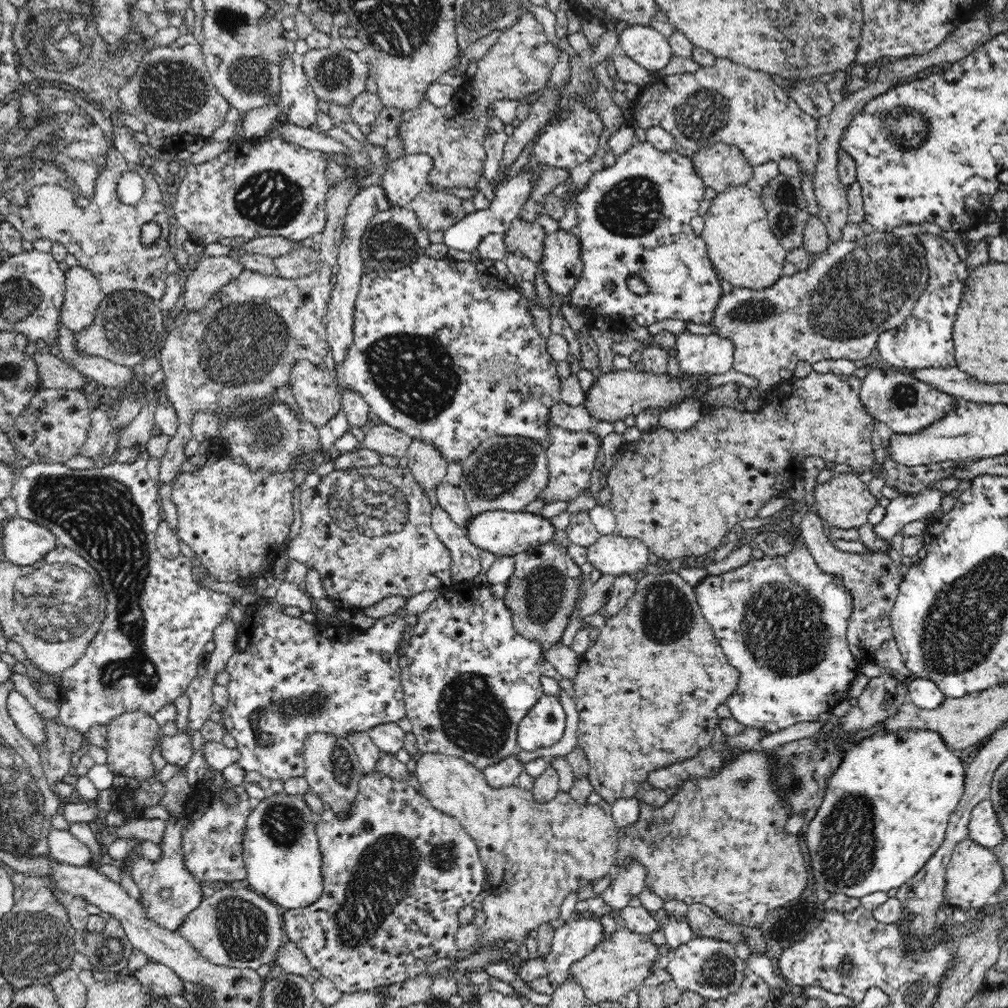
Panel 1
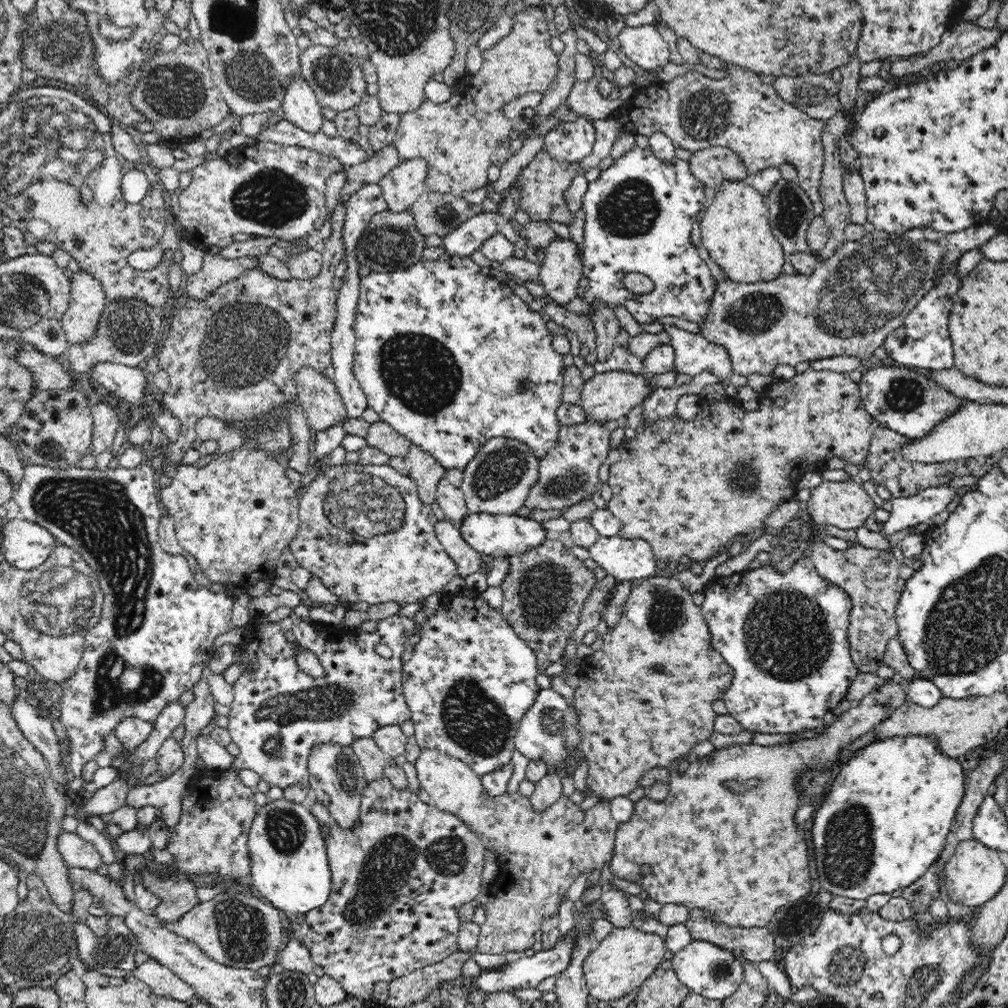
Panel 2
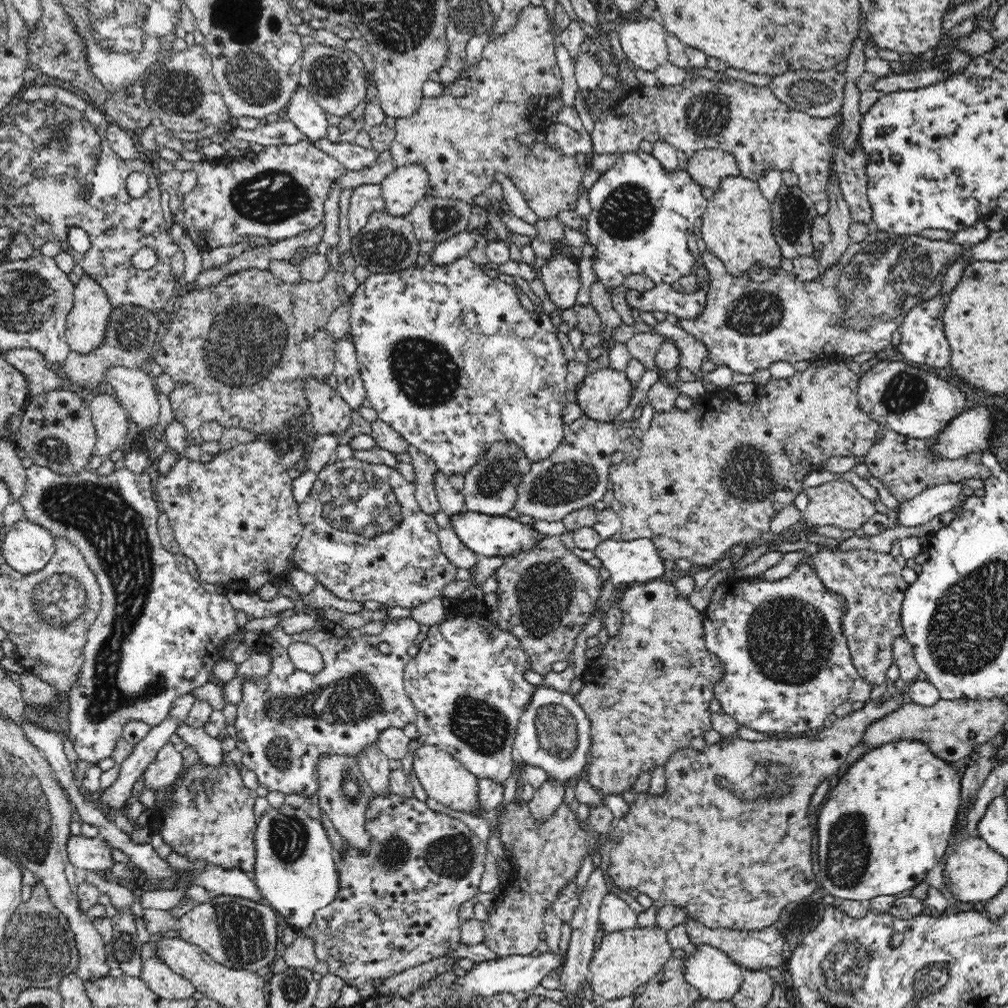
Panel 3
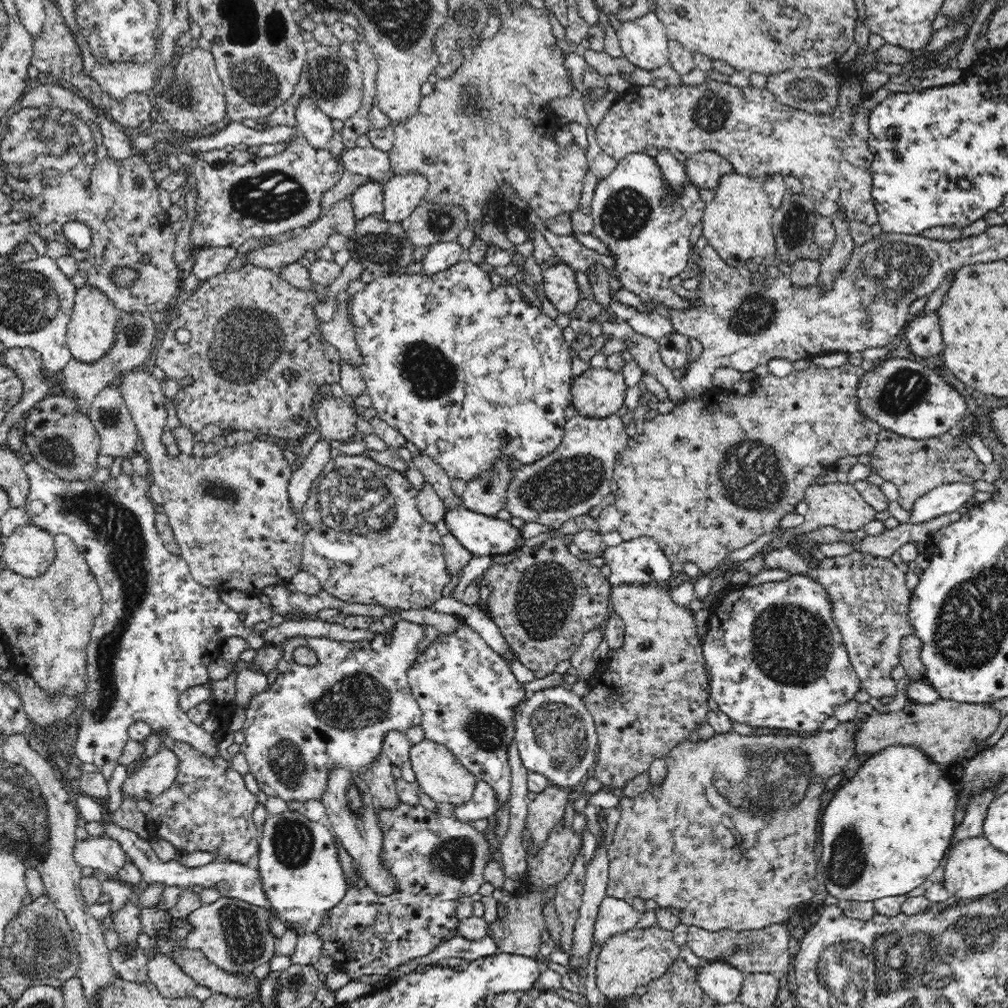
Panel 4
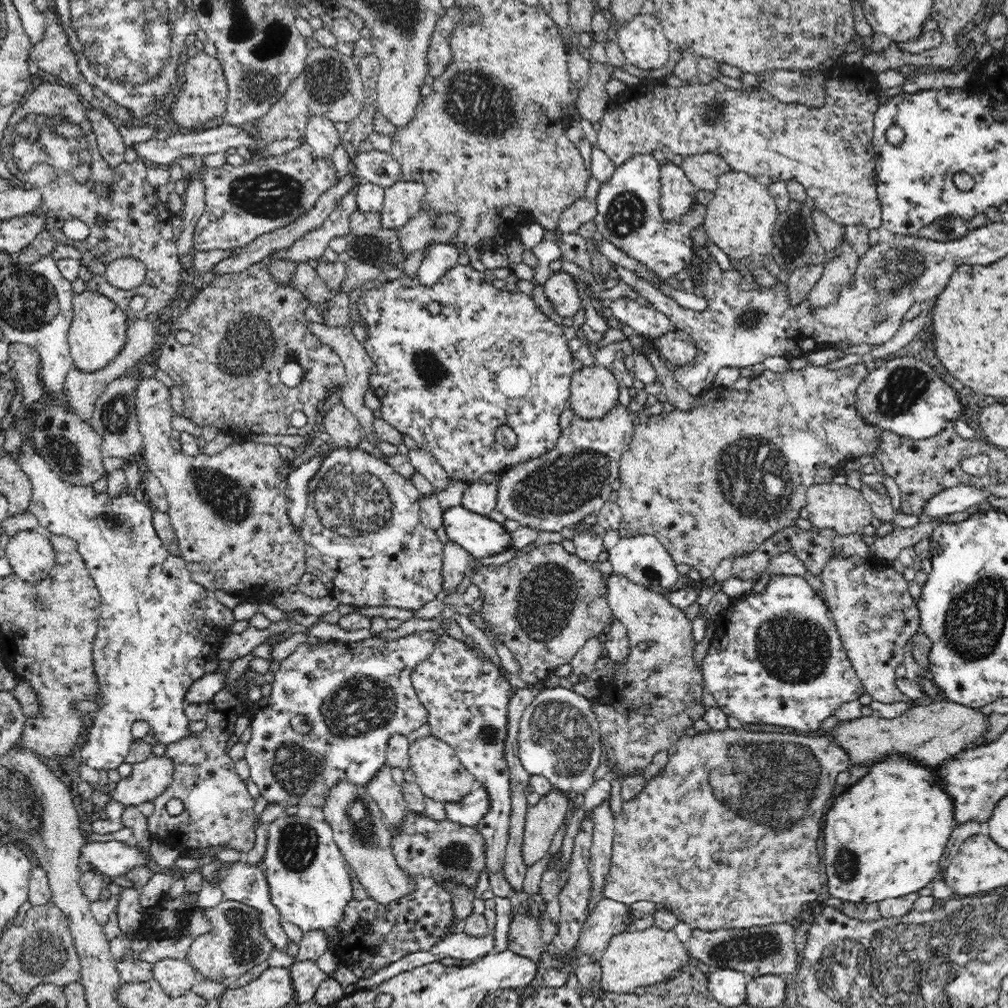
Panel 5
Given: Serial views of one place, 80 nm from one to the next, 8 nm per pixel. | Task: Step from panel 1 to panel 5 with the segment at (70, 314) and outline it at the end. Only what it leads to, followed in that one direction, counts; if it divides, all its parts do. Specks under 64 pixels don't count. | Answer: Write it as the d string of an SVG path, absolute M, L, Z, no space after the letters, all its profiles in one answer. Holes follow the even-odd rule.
M88 290L74 295L73 319L67 338L75 369L94 374L110 366L122 354L128 328L127 314L108 297Z

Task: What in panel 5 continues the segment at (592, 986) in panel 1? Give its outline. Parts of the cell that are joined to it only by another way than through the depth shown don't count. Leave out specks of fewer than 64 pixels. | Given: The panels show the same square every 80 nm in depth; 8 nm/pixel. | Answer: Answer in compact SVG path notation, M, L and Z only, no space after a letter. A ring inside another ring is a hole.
M652 926L637 930L633 927L612 936L608 946L599 955L602 968L600 987L608 992L632 994L639 987L644 989L665 981L678 968L692 965L691 960L686 943L677 937L674 929L664 930Z

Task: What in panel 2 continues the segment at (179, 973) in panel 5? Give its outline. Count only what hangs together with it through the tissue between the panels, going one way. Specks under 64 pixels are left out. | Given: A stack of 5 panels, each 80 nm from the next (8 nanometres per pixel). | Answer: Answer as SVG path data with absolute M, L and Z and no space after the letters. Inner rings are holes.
M149 958L135 969L132 975L158 996L188 1001L195 994L188 983L157 960Z

